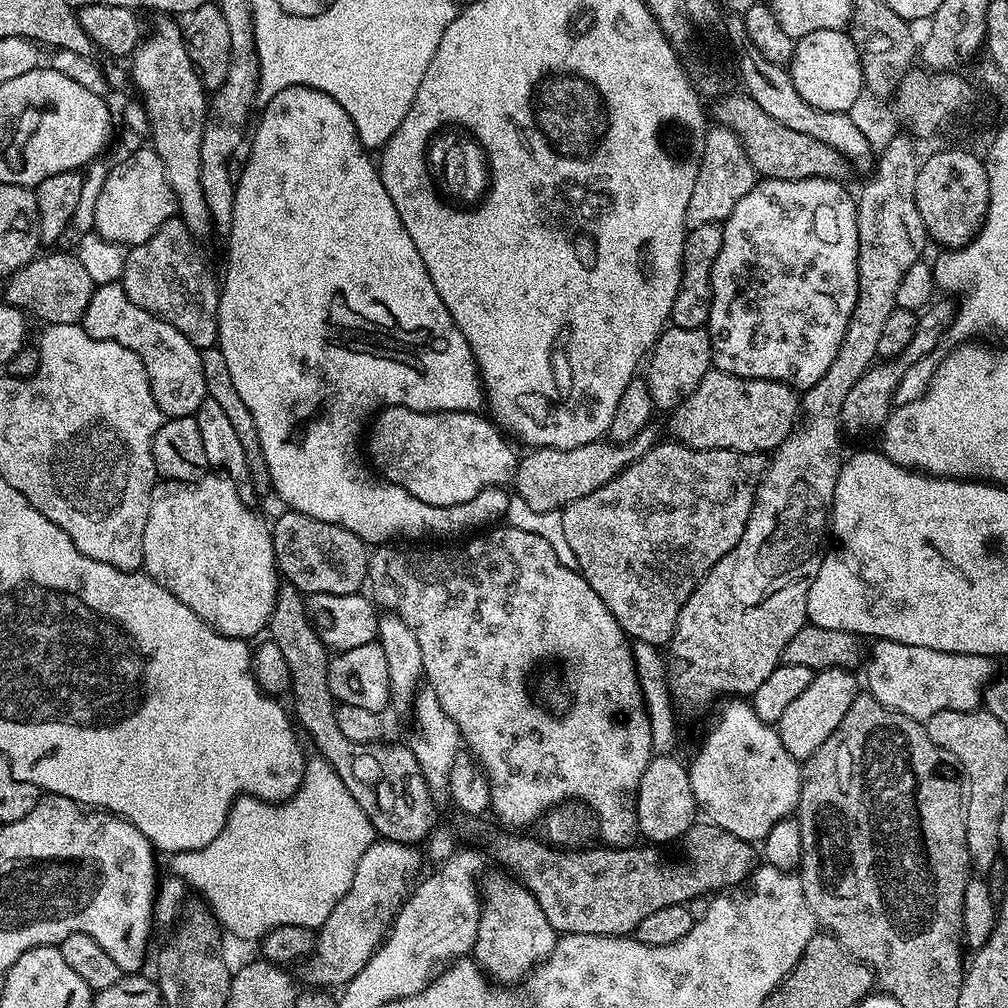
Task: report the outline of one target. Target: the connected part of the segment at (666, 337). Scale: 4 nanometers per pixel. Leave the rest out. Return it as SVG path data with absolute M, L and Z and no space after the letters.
M665 327L656 339L656 345L646 357L646 368L647 364L648 393L657 409L671 410L686 402L686 398L690 398L690 394L698 390L702 378L713 367L712 343L708 337L707 327L698 329Z

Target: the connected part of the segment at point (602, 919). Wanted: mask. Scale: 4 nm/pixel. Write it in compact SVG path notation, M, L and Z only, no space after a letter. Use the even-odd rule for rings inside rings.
M711 822L693 824L685 836L684 861L660 860L660 856L651 847L613 848L599 846L587 847L585 850L559 850L551 843L539 844L530 840L526 834L508 834L512 836L496 836L492 840L492 852L506 864L518 878L519 883L531 892L532 897L542 906L542 914L546 914L546 922L554 926L558 934L594 934L595 936L628 936L635 933L642 918L654 914L654 910L662 910L662 906L675 904L687 905L695 896L707 897L709 894L720 894L743 885L752 875L758 864L758 852L749 841L738 838Z

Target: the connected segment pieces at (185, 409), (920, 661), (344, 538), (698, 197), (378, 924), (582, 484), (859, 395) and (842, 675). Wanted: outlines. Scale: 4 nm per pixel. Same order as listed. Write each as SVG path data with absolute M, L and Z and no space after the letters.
M123 283L97 287L96 293L90 298L90 306L86 306L82 327L86 334L118 342L126 346L126 350L134 350L134 354L142 358L154 402L158 402L165 417L195 416L198 406L202 406L208 394L206 378L202 374L201 349L194 347L183 334L174 330L174 326L170 326L162 318L130 302Z
M875 641L865 659L864 684L873 698L911 720L927 723L941 710L975 711L983 701L983 690L995 679L995 659L984 655L956 655L953 652L930 650L926 646Z
M284 510L276 521L271 521L270 527L279 575L301 594L354 596L365 587L370 548L358 534L334 526L334 522L321 522L310 518L310 514L291 510Z
M709 127L704 135L704 153L694 182L694 191L690 194L690 206L686 206L686 225L689 229L707 223L721 223L750 194L756 185L758 174L742 146L742 142L729 128Z
M383 838L377 839L364 849L362 858L358 858L358 870L354 874L354 882L350 890L346 890L342 902L338 902L338 906L330 910L330 918L326 918L326 922L316 932L316 948L312 955L299 965L300 976L308 986L315 986L320 990L343 989L344 985L355 978L358 970L362 970L362 966L370 962L377 948L384 943L384 937L388 935L388 929L391 928L396 913L400 911L400 906L410 891L410 885L421 875L420 856L422 860L422 852L417 845Z
M649 426L638 430L630 442L614 444L607 438L592 440L589 444L573 448L532 448L525 456L519 457L514 477L515 495L522 498L534 510L558 512L570 502L578 502L578 498L586 498L586 494L594 494L598 486L606 486L626 466L630 466L642 454L646 454L658 442L655 427Z
M937 301L928 309L925 309L917 317L916 330L914 337L910 338L910 343L903 350L902 354L893 358L888 358L872 365L866 374L862 376L850 388L840 411L840 421L843 431L850 434L864 434L872 430L881 429L891 412L895 399L898 382L902 380L903 374L922 357L933 355L937 350L936 344L943 332L949 329L954 315L953 305Z
M827 668L817 672L813 675L810 686L806 686L806 690L802 690L802 694L798 694L798 698L794 698L790 706L786 706L782 718L778 718L774 727L782 738L782 746L786 746L795 760L809 760L814 750L818 750L818 746L822 746L822 742L826 742L826 738L830 738L830 734L838 730L838 722L846 718L850 702L854 702L862 688L861 681L856 681L856 674L846 668Z

